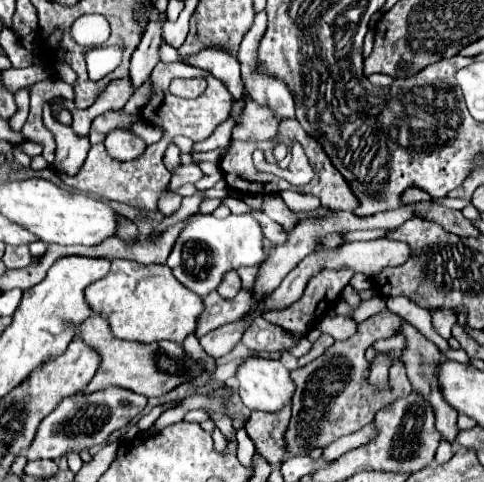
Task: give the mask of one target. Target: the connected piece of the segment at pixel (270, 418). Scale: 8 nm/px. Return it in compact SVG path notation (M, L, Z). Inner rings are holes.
M290 405L282 407L276 413L252 411L246 423L248 437L254 441L256 451L272 465L278 465L282 463L282 459L286 459L284 445L282 445L282 433L286 431L288 421L290 421Z

